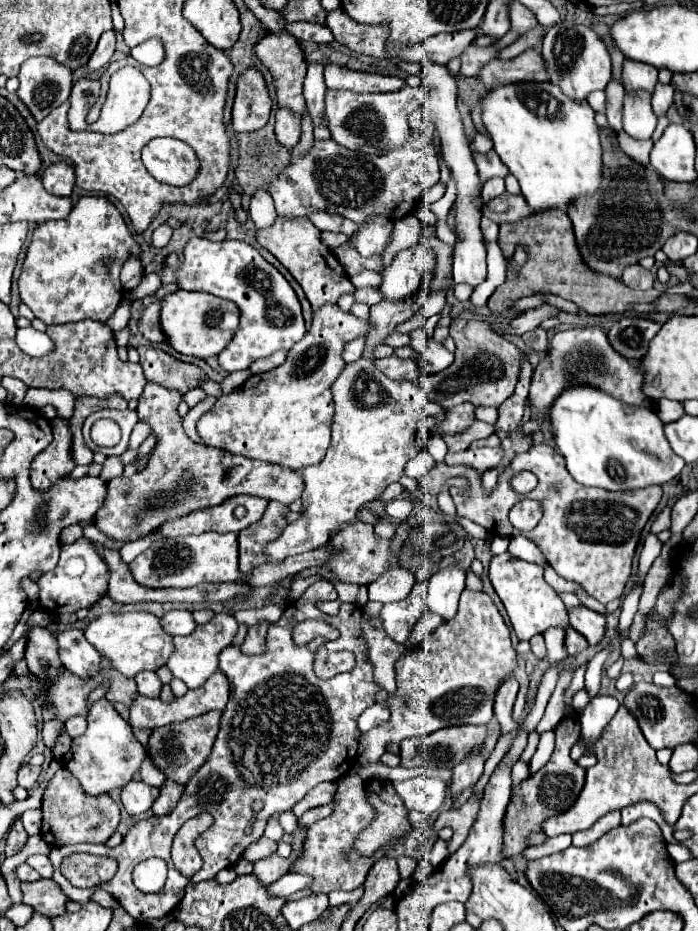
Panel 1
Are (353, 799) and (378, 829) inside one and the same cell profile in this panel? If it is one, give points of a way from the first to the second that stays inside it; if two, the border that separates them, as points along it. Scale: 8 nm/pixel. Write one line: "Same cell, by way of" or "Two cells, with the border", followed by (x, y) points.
Two cells, with the border (365, 782), (364, 793), (367, 802), (373, 807), (374, 818), (373, 821), (364, 830), (361, 830), (360, 834), (357, 834), (354, 843)

